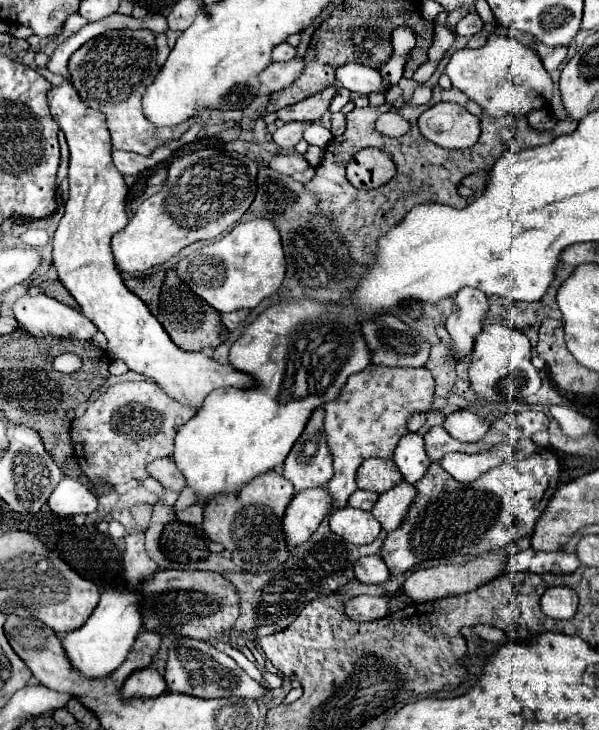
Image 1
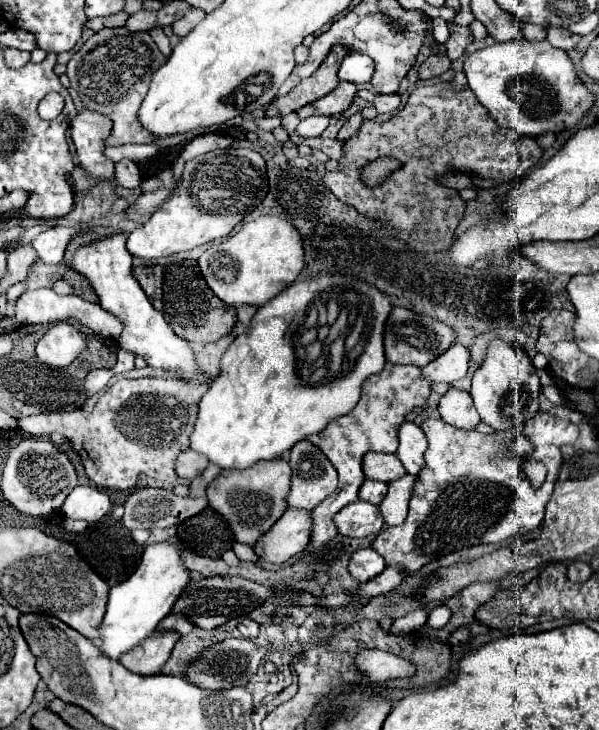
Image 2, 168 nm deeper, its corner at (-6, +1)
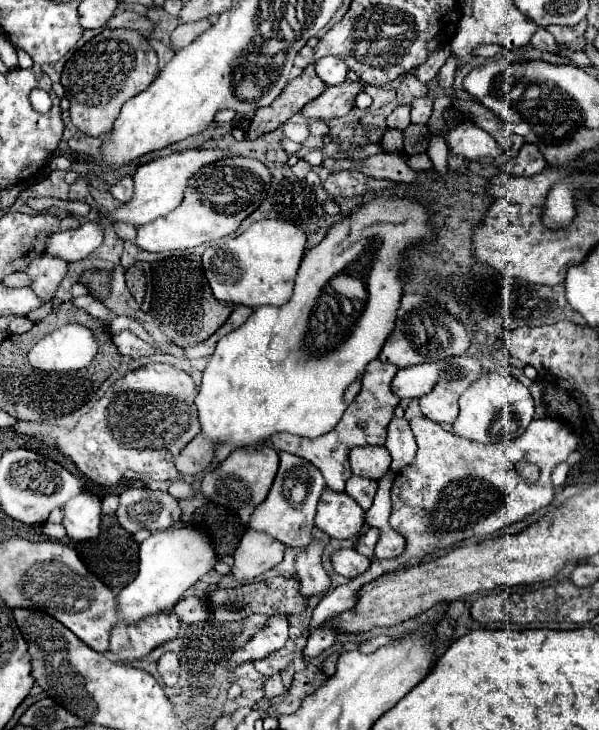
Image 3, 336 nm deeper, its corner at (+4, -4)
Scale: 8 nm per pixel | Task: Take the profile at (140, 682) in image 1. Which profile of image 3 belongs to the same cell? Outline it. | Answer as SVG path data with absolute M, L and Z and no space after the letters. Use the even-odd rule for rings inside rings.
M160 613L160 617L148 617L148 621L140 621L132 629L124 629L118 625L110 635L110 651L122 661L136 661L146 657L158 645L172 641L178 635L180 623L172 613Z

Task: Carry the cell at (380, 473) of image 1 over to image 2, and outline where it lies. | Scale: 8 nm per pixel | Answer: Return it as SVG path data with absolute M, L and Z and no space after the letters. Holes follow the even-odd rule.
M368 452L362 460L362 466L364 466L366 478L380 480L380 482L392 482L392 480L402 478L402 474L406 474L406 470L396 454Z

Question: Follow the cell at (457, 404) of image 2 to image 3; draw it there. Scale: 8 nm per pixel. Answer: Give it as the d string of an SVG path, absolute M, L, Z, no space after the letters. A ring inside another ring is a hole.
M448 357L444 373L432 393L420 397L422 413L436 423L454 423L458 417L458 397L482 375L474 357Z

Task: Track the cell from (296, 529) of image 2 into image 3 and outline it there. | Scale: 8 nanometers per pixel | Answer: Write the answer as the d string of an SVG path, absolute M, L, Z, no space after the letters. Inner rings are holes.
M248 529L234 551L234 579L246 581L274 569L284 557L284 543L268 533Z

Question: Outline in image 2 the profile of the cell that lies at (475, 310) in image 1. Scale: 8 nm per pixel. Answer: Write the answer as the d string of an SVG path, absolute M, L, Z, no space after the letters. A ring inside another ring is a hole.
M456 342L442 356L438 356L436 360L432 360L430 364L426 364L422 368L422 378L426 378L432 384L434 382L452 384L452 382L456 382L456 380L466 376L468 362L470 362L468 348L464 348L462 344Z

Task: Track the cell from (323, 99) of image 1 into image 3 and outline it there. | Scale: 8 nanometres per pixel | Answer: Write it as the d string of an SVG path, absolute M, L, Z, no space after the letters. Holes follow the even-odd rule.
M344 81L336 87L326 87L326 91L302 107L302 115L308 119L334 119L344 117L352 107L356 95L362 91L360 83Z

